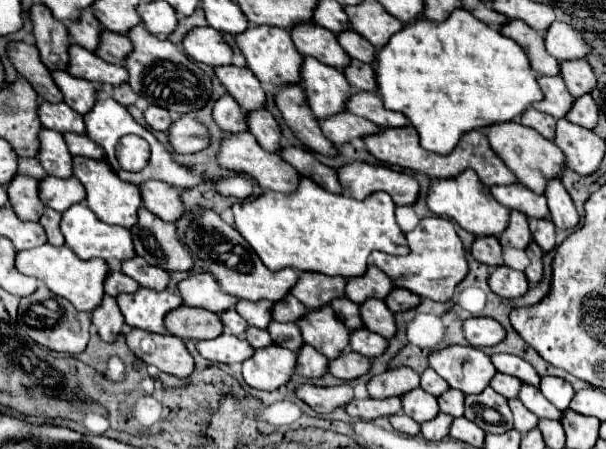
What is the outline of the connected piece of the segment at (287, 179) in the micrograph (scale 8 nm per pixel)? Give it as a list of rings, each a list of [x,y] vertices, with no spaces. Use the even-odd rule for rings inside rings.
[[[249,131],[227,135],[221,141],[221,151],[219,151],[217,159],[219,159],[221,167],[225,167],[225,169],[251,175],[251,179],[255,179],[261,189],[271,189],[271,191],[279,191],[279,193],[293,193],[299,185],[299,179],[301,179],[299,171],[295,167],[291,167],[287,161],[283,161],[279,153],[267,153],[265,149],[261,149],[257,139]]]

